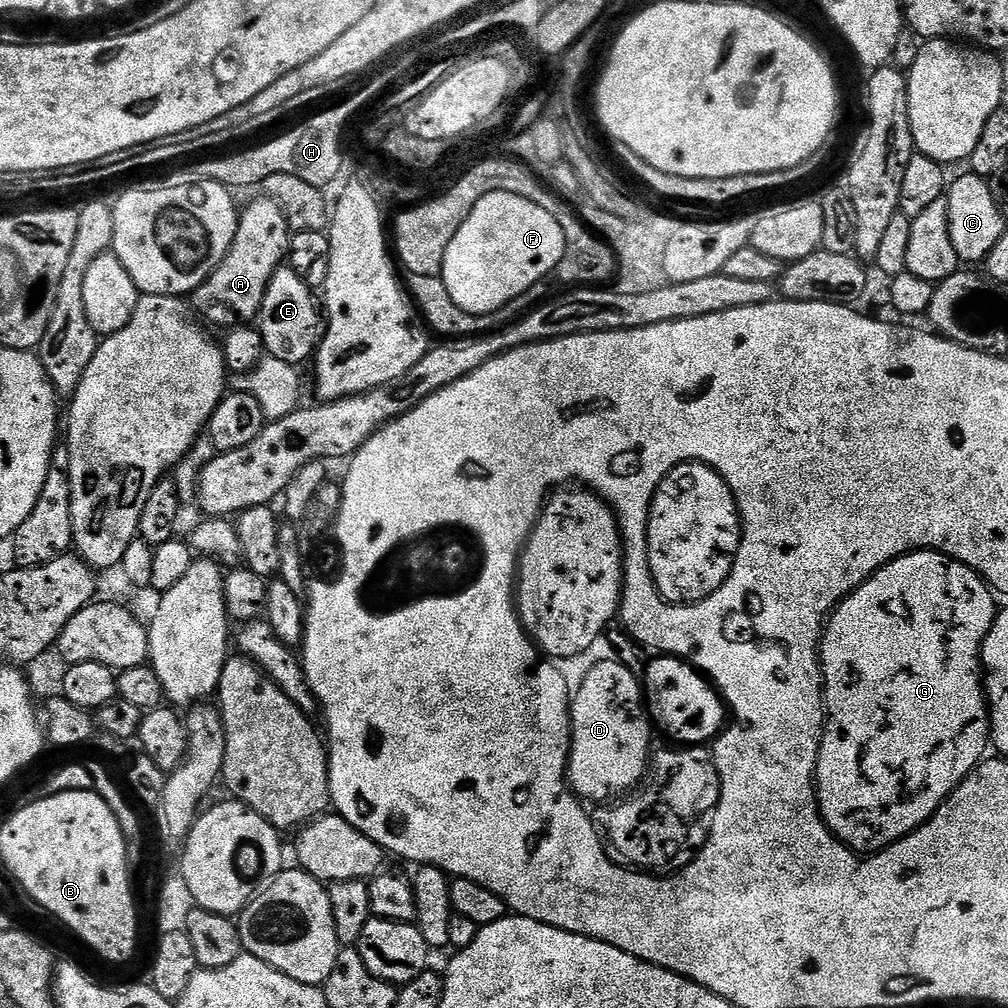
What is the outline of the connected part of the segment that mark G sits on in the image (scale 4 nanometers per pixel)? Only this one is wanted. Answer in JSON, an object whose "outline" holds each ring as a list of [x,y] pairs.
{"outline":[[[925,550],[922,552],[910,552],[906,556],[899,556],[897,560],[891,562],[884,568],[879,568],[873,576],[860,588],[855,588],[845,600],[836,607],[835,612],[828,617],[824,630],[820,638],[820,675],[824,681],[824,707],[826,709],[826,723],[824,726],[824,737],[820,739],[820,753],[818,754],[818,762],[816,763],[816,798],[820,801],[820,817],[824,819],[825,826],[831,830],[832,835],[840,841],[841,844],[852,849],[857,854],[879,854],[892,844],[897,844],[900,840],[905,840],[912,832],[917,832],[928,819],[936,813],[944,801],[948,799],[955,788],[964,781],[973,770],[985,759],[984,751],[990,748],[990,709],[986,699],[986,689],[982,679],[982,661],[980,658],[980,650],[984,647],[984,639],[986,634],[990,634],[990,626],[996,620],[998,611],[997,597],[994,595],[991,588],[985,584],[984,579],[976,573],[973,568],[968,568],[964,564],[960,564],[951,556],[943,556],[940,552]]]}

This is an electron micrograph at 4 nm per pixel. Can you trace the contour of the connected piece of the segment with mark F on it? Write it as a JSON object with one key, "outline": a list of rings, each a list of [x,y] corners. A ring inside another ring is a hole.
{"outline":[[[492,193],[484,196],[474,206],[474,210],[462,222],[458,234],[454,234],[454,242],[446,250],[442,283],[450,290],[450,298],[463,312],[471,316],[488,318],[491,312],[512,304],[523,292],[528,292],[539,280],[555,273],[560,267],[560,259],[564,256],[564,235],[562,226],[546,210],[526,199],[508,193]]]}

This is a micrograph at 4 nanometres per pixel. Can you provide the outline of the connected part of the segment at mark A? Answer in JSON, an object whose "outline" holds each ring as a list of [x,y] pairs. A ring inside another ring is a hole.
{"outline":[[[261,199],[245,208],[243,205],[236,221],[234,242],[226,258],[214,270],[214,274],[210,274],[206,283],[190,296],[191,307],[223,330],[247,325],[259,317],[271,278],[285,263],[288,255],[290,231],[287,219],[275,201]]]}

